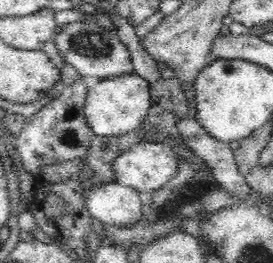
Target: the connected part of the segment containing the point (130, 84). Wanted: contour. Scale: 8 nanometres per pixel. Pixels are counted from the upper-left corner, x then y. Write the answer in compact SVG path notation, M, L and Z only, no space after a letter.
M132 70L100 79L89 88L86 101L86 121L98 136L117 137L138 128L151 113L151 82Z

